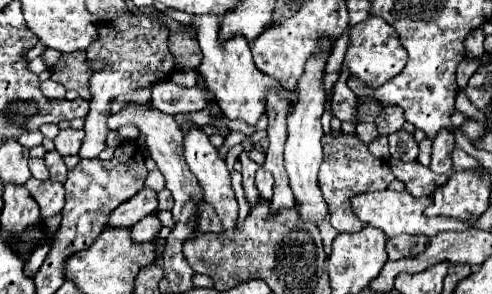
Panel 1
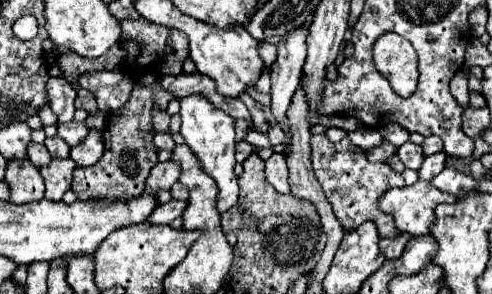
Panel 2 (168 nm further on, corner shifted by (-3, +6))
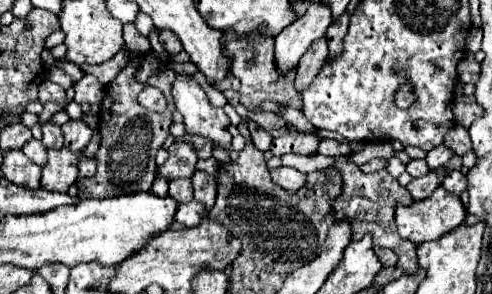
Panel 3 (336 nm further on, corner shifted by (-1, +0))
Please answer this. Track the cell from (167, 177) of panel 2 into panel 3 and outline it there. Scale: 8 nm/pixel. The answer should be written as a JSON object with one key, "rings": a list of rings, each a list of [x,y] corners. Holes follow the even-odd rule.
{"rings":[[[174,142],[168,148],[168,160],[158,168],[158,172],[166,178],[190,178],[196,172],[196,148],[190,142]]]}

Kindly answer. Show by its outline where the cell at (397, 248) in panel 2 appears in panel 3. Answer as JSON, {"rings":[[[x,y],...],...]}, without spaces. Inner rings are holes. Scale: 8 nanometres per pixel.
{"rings":[[[374,248],[374,252],[376,252],[376,256],[380,258],[382,266],[396,266],[398,256],[396,256],[392,250],[388,250],[388,248]]]}

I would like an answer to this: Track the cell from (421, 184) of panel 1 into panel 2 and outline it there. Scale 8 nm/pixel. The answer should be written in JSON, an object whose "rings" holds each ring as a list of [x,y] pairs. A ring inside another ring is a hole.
{"rings":[[[444,168],[438,176],[434,176],[430,180],[432,186],[436,186],[442,192],[454,194],[454,196],[464,196],[472,190],[476,190],[476,182],[472,176],[466,176],[462,172],[458,172],[456,168]]]}

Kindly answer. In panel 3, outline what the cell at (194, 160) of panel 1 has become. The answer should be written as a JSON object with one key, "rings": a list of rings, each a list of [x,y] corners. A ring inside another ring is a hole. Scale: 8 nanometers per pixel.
{"rings":[[[178,74],[172,84],[176,108],[184,116],[186,134],[200,134],[222,148],[230,148],[230,120],[222,108],[214,108],[202,86],[186,74]]]}

